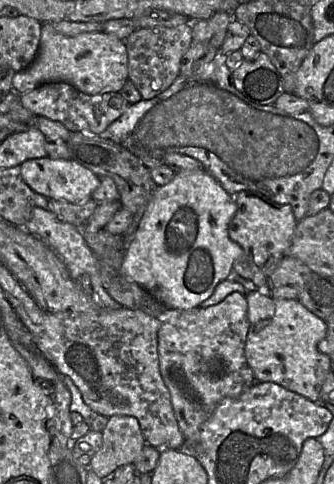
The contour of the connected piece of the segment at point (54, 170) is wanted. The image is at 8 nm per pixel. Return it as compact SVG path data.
M49 156L30 159L20 165L21 177L35 192L54 199L70 203L84 203L100 184L100 177L73 159L54 159Z

